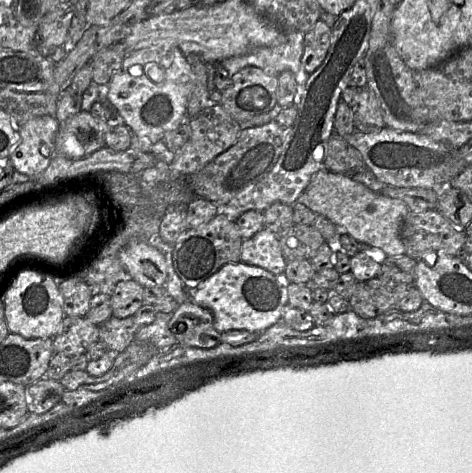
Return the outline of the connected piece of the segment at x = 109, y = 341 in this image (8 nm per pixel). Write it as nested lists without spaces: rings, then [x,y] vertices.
[[[111,316],[99,327],[99,340],[103,341],[108,350],[123,351],[134,339],[139,329],[133,316],[116,318]]]

